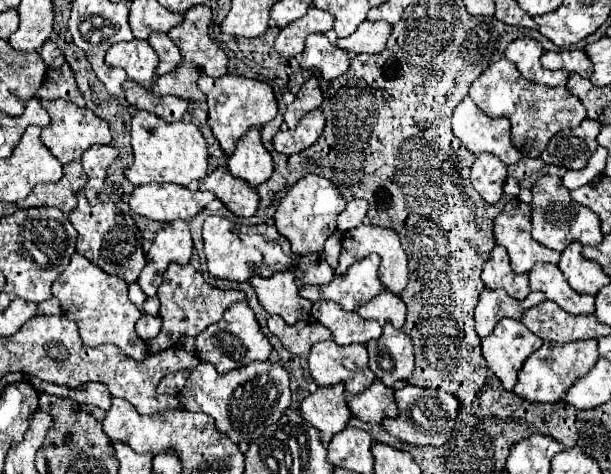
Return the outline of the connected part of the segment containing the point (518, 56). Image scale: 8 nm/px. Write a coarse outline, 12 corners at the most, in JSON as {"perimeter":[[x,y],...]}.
{"perimeter":[[530,38],[510,42],[504,56],[526,80],[566,86],[566,70],[540,64],[542,46]]}

